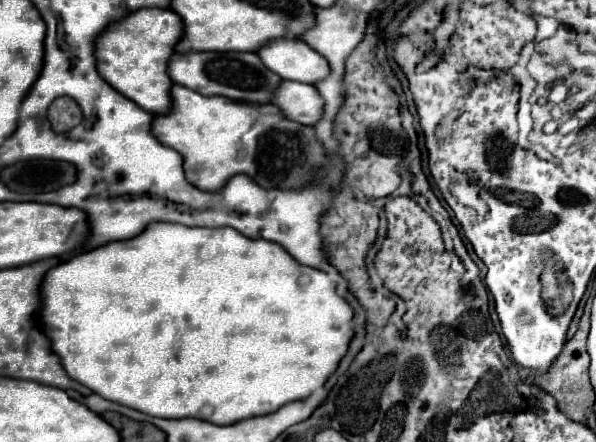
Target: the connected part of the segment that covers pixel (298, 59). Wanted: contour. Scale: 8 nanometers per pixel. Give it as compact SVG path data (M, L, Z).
M274 40L256 52L284 80L314 84L328 76L328 62L302 40Z

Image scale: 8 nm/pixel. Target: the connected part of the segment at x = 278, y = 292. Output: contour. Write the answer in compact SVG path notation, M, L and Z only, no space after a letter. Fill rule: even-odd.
M148 224L148 228L132 240L112 242L90 252L76 254L74 258L50 268L48 276L44 276L40 284L40 300L42 332L52 340L52 350L60 354L60 362L72 380L84 384L110 402L118 402L150 416L200 418L220 426L272 414L288 402L310 396L336 370L352 338L352 308L336 294L336 284L328 278L328 274L298 264L278 244L266 240L248 240L232 228L184 228L182 224Z

